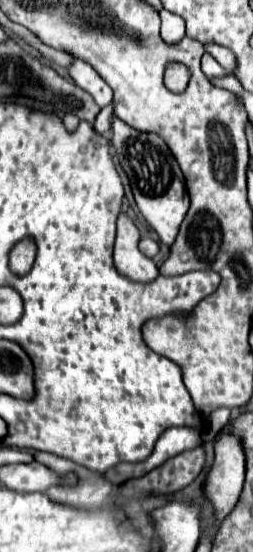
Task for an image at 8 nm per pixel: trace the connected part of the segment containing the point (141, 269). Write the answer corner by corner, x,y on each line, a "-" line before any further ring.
120,213
118,235
114,245
114,265
122,275
130,279
150,281
158,275
158,269
152,259
148,259
138,251
138,239
140,239
140,233
134,221
126,213

